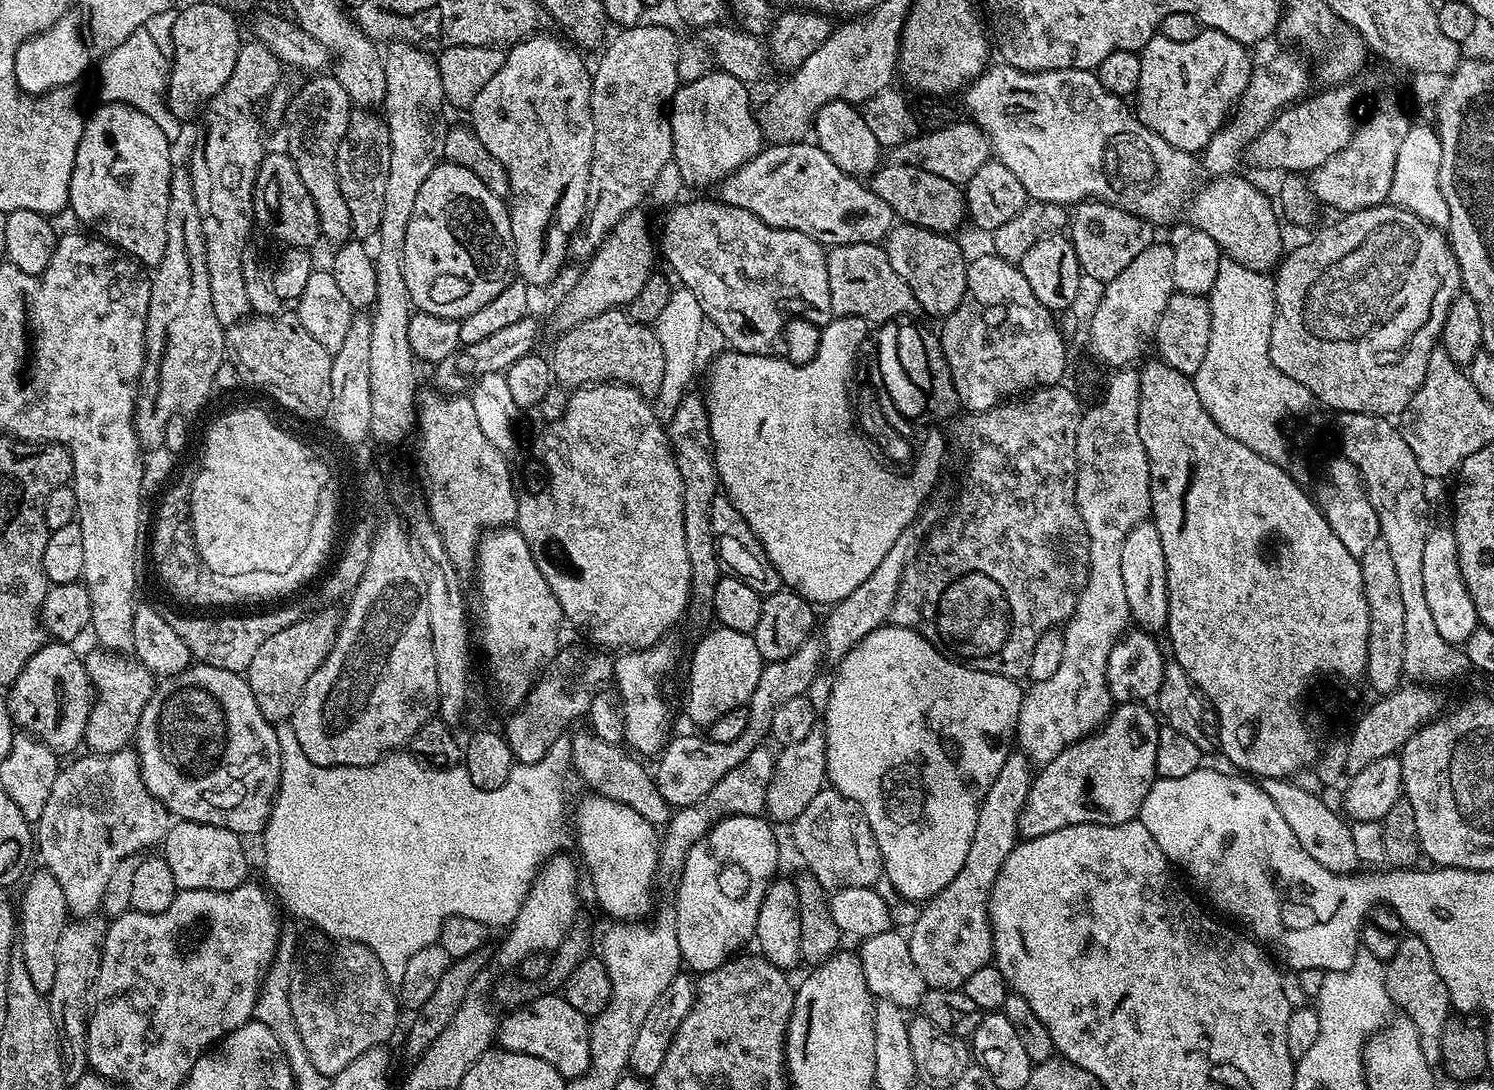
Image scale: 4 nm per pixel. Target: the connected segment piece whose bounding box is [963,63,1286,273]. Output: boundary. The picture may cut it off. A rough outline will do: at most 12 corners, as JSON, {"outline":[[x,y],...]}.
{"outline":[[1001,63],[964,104],[1032,200],[1184,215],[1227,259],[1285,255],[1271,195],[1191,192],[1193,153],[1087,68]]}

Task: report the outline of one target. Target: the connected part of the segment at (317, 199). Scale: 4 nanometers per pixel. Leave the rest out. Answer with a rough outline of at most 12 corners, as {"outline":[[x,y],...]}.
{"outline":[[328,78],[284,114],[286,151],[317,208],[320,236],[353,235],[336,147],[354,105]]}

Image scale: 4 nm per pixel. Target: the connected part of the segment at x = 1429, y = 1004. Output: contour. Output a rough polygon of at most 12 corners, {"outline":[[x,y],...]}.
{"outline":[[1421,936],[1385,963],[1389,1001],[1414,1022],[1426,1062],[1439,1065],[1448,984]]}

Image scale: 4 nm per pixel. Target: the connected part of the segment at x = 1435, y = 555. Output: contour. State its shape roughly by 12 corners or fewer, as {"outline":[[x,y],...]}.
{"outline":[[1436,526],[1422,557],[1438,634],[1463,645],[1478,627],[1456,533]]}

